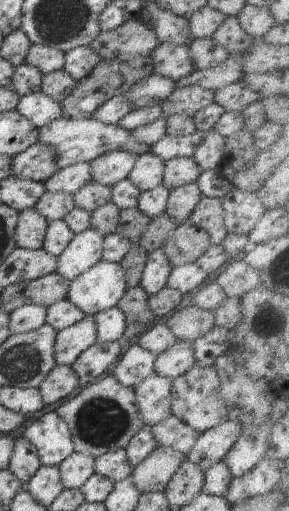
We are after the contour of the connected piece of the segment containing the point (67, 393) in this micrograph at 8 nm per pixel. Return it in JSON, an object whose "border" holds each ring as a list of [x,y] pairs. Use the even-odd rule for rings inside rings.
{"border":[[[56,364],[37,389],[41,393],[43,403],[51,405],[51,403],[71,397],[80,385],[81,383],[71,366]]]}

